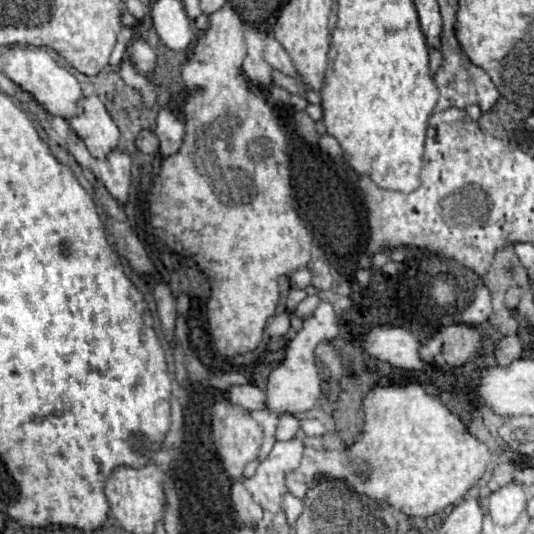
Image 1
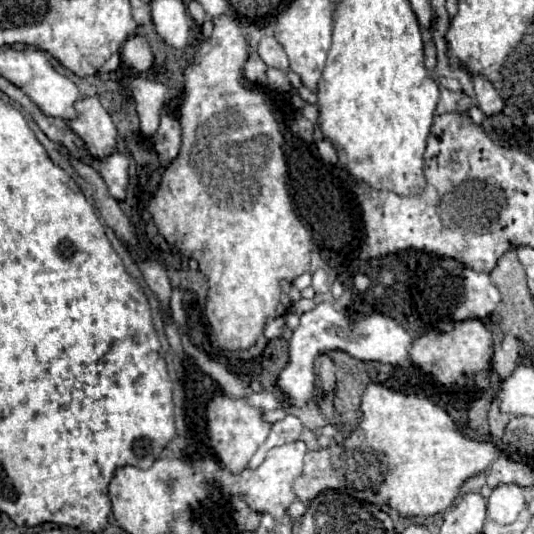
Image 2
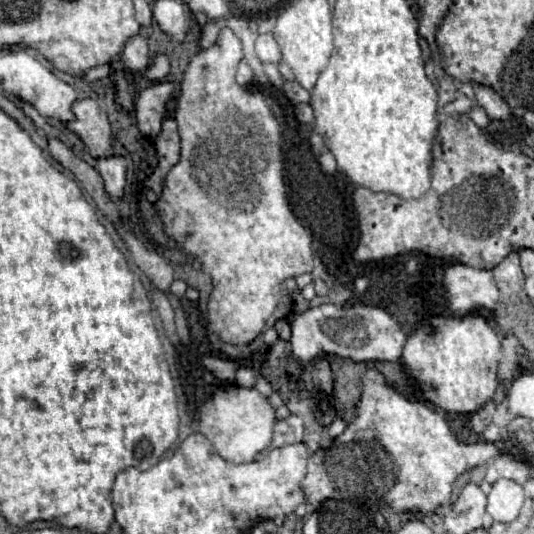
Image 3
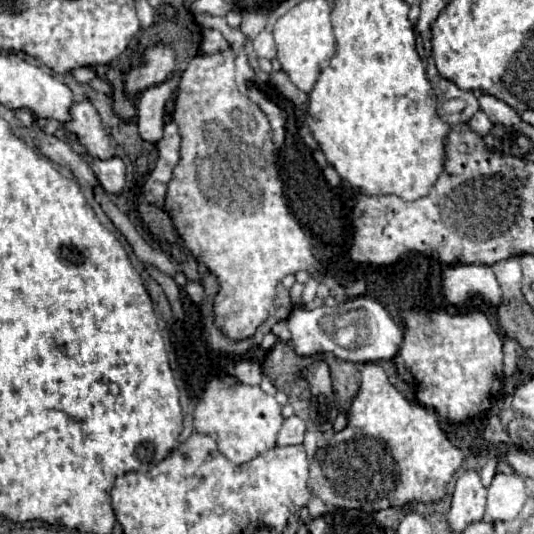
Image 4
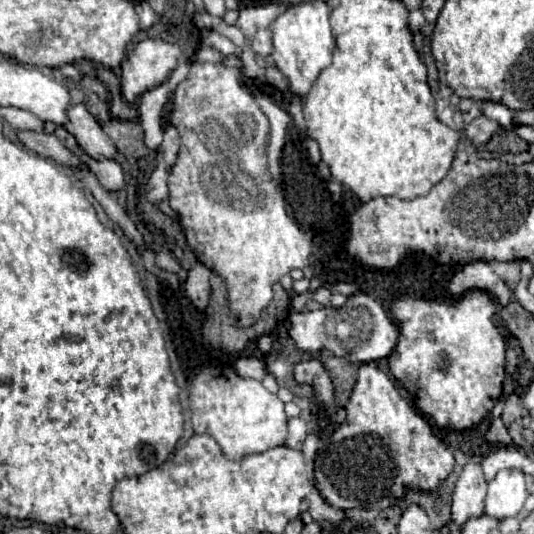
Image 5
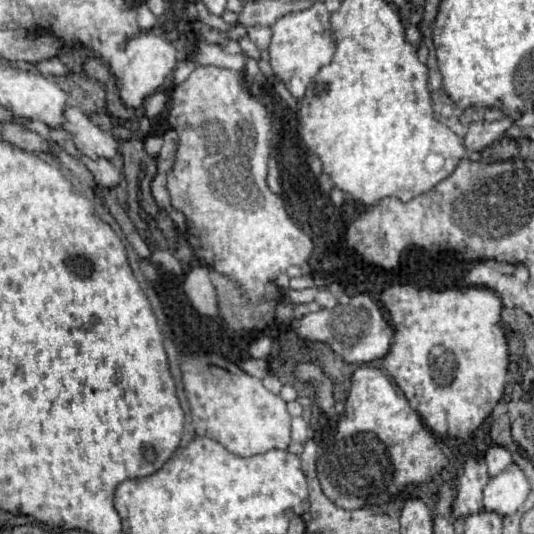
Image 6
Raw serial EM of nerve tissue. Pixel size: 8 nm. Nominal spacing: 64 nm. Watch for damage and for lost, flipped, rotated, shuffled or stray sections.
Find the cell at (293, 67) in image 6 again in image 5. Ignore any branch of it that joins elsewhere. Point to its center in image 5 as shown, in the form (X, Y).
(303, 41)

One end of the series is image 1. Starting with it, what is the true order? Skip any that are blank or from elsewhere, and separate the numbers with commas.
1, 2, 3, 4, 5, 6

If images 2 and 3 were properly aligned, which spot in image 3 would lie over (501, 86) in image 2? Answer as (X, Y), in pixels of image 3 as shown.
(501, 86)

